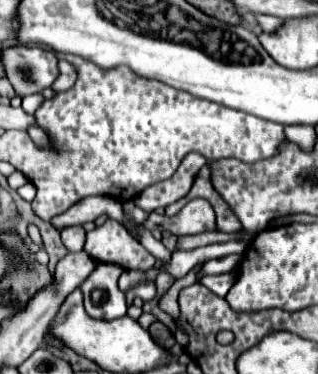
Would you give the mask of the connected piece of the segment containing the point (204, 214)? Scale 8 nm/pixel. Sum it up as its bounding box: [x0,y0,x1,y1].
[145,199,215,235]

